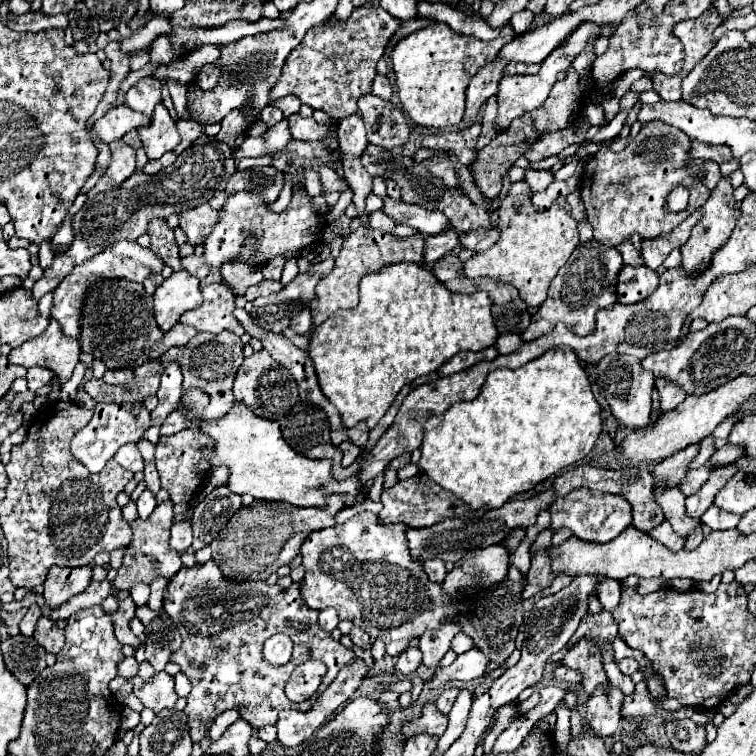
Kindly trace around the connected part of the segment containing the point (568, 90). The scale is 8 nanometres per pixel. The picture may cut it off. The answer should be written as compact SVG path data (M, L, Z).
M569 68L567 78L555 82L543 106L531 112L535 128L539 128L539 132L555 132L567 128L579 112L579 102L577 102L579 96L581 96L579 78L575 70Z

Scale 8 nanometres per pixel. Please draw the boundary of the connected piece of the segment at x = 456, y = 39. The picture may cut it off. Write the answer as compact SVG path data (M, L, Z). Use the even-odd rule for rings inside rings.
M435 22L425 26L423 30L417 30L405 38L401 38L393 52L391 52L391 64L393 74L397 82L397 94L401 100L403 110L411 118L411 122L427 128L453 128L461 122L463 110L465 110L465 88L469 80L489 62L493 62L493 56L497 56L499 50L487 50L487 42L467 38L463 34L457 34L451 30L445 22Z

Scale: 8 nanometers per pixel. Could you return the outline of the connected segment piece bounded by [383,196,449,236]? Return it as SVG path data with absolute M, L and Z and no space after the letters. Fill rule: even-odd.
M389 196L383 198L383 212L397 224L411 226L425 236L433 236L449 228L449 222L445 220L443 212L431 212L427 208L421 208L419 204L407 204L403 200L393 200Z

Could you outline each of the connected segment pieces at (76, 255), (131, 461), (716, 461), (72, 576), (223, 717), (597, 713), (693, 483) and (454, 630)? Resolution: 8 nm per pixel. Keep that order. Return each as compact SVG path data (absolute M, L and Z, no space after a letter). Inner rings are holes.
M201 134L195 144L191 144L185 152L181 152L177 156L177 162L171 164L169 168L157 172L155 176L149 176L149 174L143 174L143 172L135 172L131 174L123 184L107 190L107 192L101 192L97 194L93 200L87 200L85 206L73 216L73 244L71 248L67 250L67 254L61 254L61 256L55 256L53 262L49 268L44 270L43 276L35 282L33 286L33 298L39 300L43 294L55 290L59 286L59 282L75 268L79 266L81 262L97 256L99 252L103 252L105 248L113 246L115 242L119 240L137 240L141 234L147 232L147 224L155 218L167 218L171 214L179 214L179 212L187 212L187 210L193 210L205 202L209 202L213 198L215 192L219 190L225 190L229 178L235 174L237 170L237 164L235 160L231 158L231 146L227 144L221 144L217 138L213 136L207 136L207 134Z
M125 444L125 448L117 450L117 454L113 456L113 460L117 464L121 464L123 468L131 470L131 472L141 472L143 470L143 458L137 452L137 446L135 444Z
M725 444L723 448L717 448L717 450L711 454L709 462L711 462L713 468L717 468L717 466L723 466L723 464L731 464L731 462L735 462L735 460L741 458L741 456L743 456L741 450L733 448L731 444Z
M51 566L43 582L43 598L47 608L57 608L71 596L83 592L91 582L91 566L81 568L59 568Z
M225 710L223 714L219 714L219 716L215 718L211 730L209 730L209 738L211 738L211 742L215 742L215 740L219 738L219 734L225 732L237 718L239 718L239 712L237 712L237 710Z
M613 686L597 688L597 690L599 692L595 692L587 702L587 724L595 736L607 738L613 736L621 720L619 708L621 708L623 692Z
M707 462L701 466L701 468L697 468L697 470L689 470L689 472L685 472L685 480L683 482L679 482L677 484L677 488L685 494L685 496L691 496L699 486L701 486L701 482L705 482L707 478L709 478L709 472L711 472L711 468L707 466Z
M443 620L437 630L425 632L425 634L419 638L419 650L423 652L423 664L429 666L429 668L437 666L439 660L443 658L443 654L449 650L453 636L459 634L461 630L463 630L463 628L461 628L459 622Z

